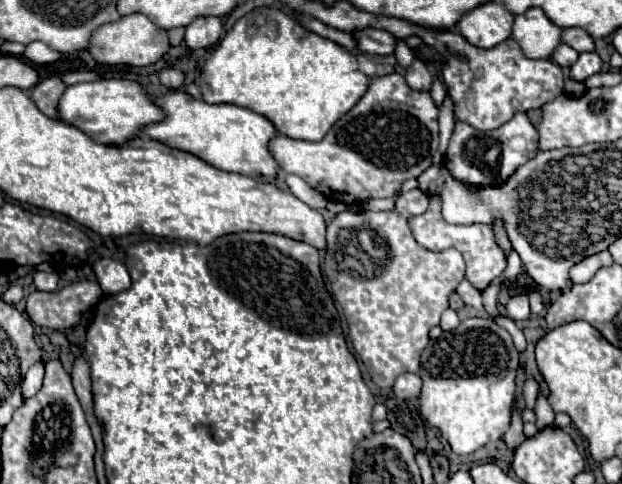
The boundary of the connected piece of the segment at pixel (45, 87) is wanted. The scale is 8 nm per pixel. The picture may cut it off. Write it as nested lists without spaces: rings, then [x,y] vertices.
[[[50,76],[50,78],[44,78],[42,82],[38,82],[30,90],[30,98],[34,100],[34,104],[38,106],[38,110],[42,114],[46,114],[48,118],[56,118],[58,116],[58,100],[66,88],[68,88],[68,84],[64,84],[62,78]]]

